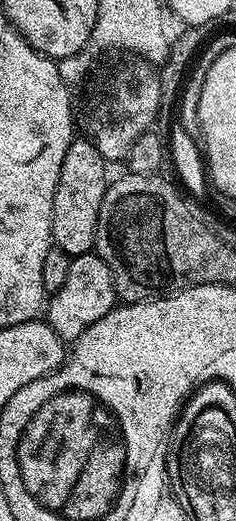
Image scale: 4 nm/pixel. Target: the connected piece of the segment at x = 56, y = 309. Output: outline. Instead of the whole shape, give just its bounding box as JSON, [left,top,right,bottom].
[44,252,116,343]

